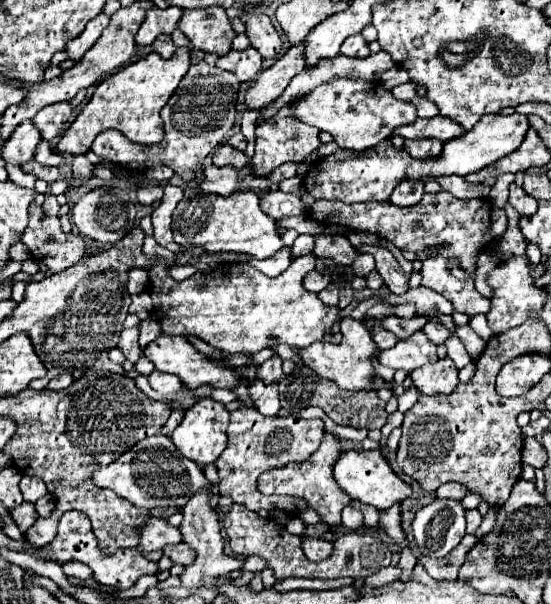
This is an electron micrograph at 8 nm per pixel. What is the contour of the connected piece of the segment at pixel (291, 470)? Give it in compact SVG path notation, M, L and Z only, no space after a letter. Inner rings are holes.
M325 434L321 446L311 454L305 462L291 462L289 466L263 472L259 476L257 488L263 494L277 494L277 496L295 496L307 502L319 516L321 522L327 526L339 526L341 524L341 510L351 504L351 498L347 494L341 494L339 486L333 482L333 462L339 454L339 440L333 434Z

